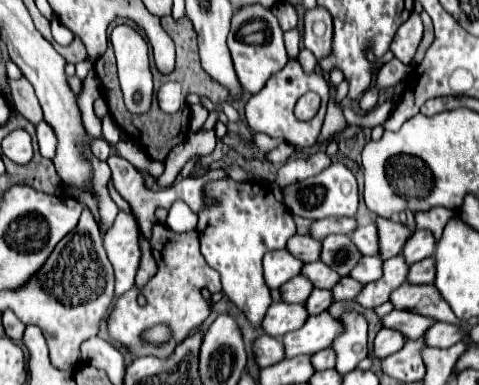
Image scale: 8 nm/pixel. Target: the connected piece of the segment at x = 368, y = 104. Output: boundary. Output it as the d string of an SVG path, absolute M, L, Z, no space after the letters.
M368 89L362 97L360 97L360 109L362 111L370 111L376 107L376 101L378 101L378 91L376 89Z

